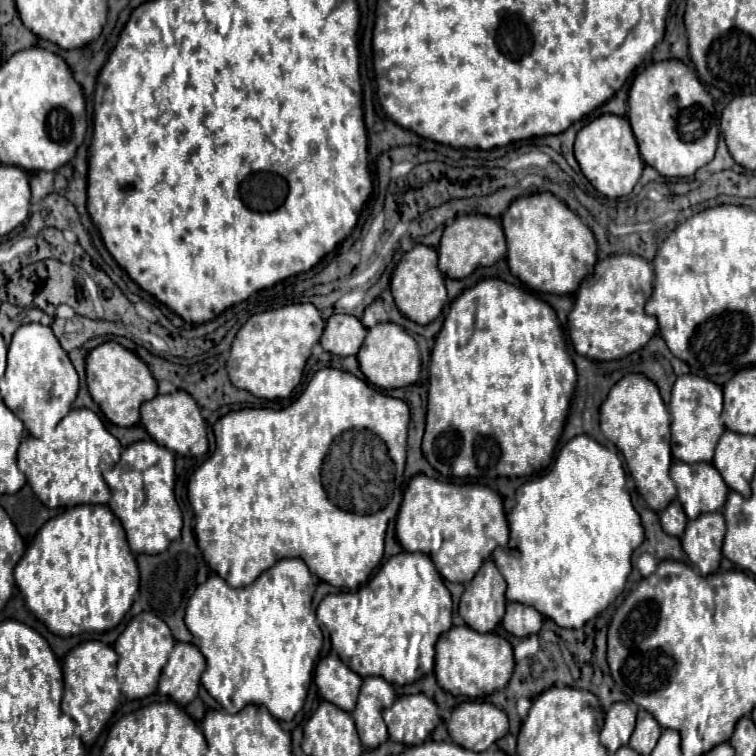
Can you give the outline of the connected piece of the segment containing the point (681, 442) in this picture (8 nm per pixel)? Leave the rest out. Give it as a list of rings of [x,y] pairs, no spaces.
[[[684,374],[676,378],[672,388],[672,398],[668,406],[672,414],[672,456],[676,460],[694,464],[710,462],[716,450],[720,436],[724,434],[724,424],[720,418],[722,412],[722,388],[708,378],[696,374]]]

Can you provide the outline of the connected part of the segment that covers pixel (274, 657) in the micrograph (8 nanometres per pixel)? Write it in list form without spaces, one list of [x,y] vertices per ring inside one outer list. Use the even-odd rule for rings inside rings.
[[[284,558],[246,588],[232,588],[216,574],[210,574],[208,580],[196,588],[192,600],[188,600],[184,622],[194,636],[194,644],[206,658],[202,684],[228,714],[236,714],[248,704],[262,704],[276,720],[290,722],[304,706],[312,670],[322,648],[322,630],[312,612],[316,584],[318,580],[310,574],[304,560]]]

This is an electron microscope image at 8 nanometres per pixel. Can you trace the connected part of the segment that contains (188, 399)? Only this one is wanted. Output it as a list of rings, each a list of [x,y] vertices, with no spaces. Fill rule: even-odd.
[[[176,390],[172,394],[158,394],[156,398],[144,402],[140,406],[140,422],[156,440],[160,446],[166,446],[168,450],[182,454],[182,456],[202,456],[208,452],[208,436],[206,436],[206,422],[200,414],[200,406],[196,400],[184,392]]]

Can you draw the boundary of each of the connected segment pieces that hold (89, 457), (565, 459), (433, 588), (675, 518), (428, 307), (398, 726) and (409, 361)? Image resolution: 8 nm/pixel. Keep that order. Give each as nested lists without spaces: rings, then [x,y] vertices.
[[[74,408],[68,416],[60,420],[60,424],[42,438],[28,436],[22,440],[18,448],[18,468],[24,472],[26,482],[32,486],[34,494],[48,508],[58,506],[76,506],[76,504],[106,504],[110,500],[110,488],[102,478],[104,468],[112,468],[116,460],[120,460],[122,444],[106,430],[96,412],[88,408]]]
[[[586,434],[566,442],[548,474],[524,482],[516,490],[516,506],[508,514],[508,548],[496,548],[492,554],[508,584],[506,598],[534,606],[542,616],[552,618],[562,628],[582,628],[590,618],[598,616],[624,590],[632,570],[632,550],[644,538],[640,516],[624,484],[626,474],[618,454]]]
[[[400,552],[356,592],[328,594],[318,604],[316,616],[350,670],[362,678],[380,676],[404,686],[434,670],[434,644],[442,632],[452,628],[452,596],[430,556]]]
[[[674,500],[668,508],[664,508],[660,512],[660,522],[662,522],[662,528],[666,534],[672,534],[672,536],[682,536],[684,534],[684,528],[686,528],[686,514],[684,514],[684,508],[678,500]]]
[[[416,244],[410,252],[402,256],[398,266],[394,268],[390,290],[396,300],[396,306],[402,310],[406,318],[410,318],[416,324],[430,324],[440,312],[446,302],[446,286],[444,286],[444,274],[438,270],[438,254],[434,248]]]
[[[424,694],[400,696],[390,708],[384,710],[384,720],[390,740],[406,746],[422,744],[440,724],[436,702]]]
[[[378,322],[368,328],[366,340],[358,352],[358,362],[366,380],[376,388],[404,388],[420,378],[420,352],[416,340],[394,322]]]

